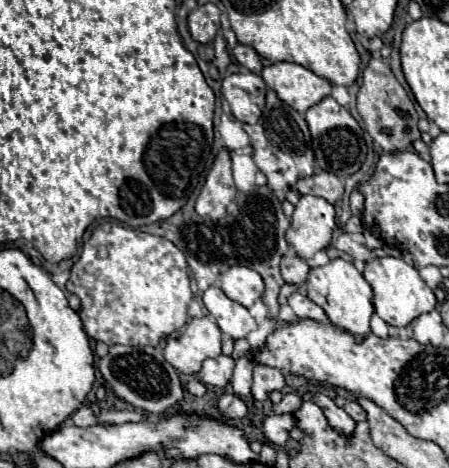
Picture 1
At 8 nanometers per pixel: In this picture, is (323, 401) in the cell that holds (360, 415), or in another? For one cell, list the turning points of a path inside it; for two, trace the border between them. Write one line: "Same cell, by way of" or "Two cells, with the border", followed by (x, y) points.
Two cells, with the border (343, 408), (347, 412), (347, 415), (350, 415), (357, 422)

